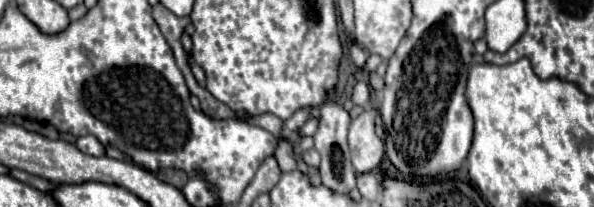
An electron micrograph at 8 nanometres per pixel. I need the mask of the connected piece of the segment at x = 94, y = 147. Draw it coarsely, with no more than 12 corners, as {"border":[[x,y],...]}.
{"border":[[95,136],[77,138],[77,148],[89,156],[105,156]]}

